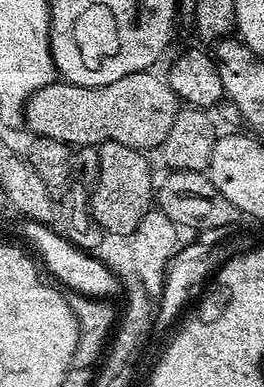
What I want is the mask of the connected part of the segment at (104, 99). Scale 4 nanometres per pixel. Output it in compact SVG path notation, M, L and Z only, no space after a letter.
M152 70L131 73L120 81L111 81L111 85L95 85L84 87L64 81L54 81L51 86L37 92L27 104L23 116L24 126L30 127L34 136L42 139L54 139L69 144L70 148L100 148L102 143L118 143L127 145L127 149L135 149L149 153L152 147L164 148L167 133L171 133L171 125L175 125L175 117L183 110L181 98L169 87L164 78L153 75Z

